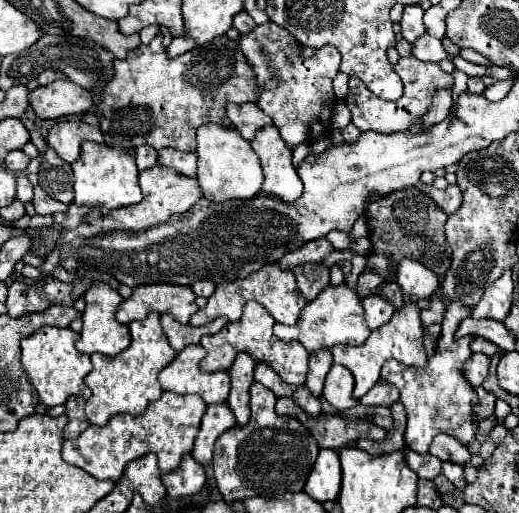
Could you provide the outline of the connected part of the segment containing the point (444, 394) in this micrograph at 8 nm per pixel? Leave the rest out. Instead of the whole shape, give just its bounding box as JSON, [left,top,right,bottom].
[381,304,477,456]

